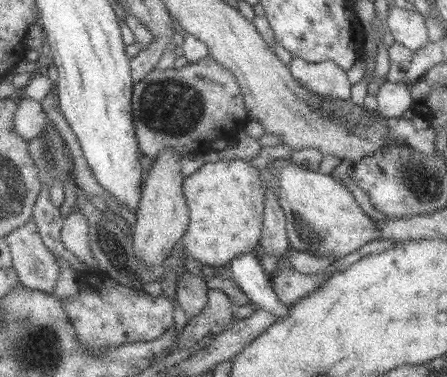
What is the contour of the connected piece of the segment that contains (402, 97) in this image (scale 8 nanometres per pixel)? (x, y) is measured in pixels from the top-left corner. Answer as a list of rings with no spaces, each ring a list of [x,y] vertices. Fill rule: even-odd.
[[[385,81],[376,96],[376,112],[386,119],[401,118],[406,110],[412,108],[413,98],[406,82]]]

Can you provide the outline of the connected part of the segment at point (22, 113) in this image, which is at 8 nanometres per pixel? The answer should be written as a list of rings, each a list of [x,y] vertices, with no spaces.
[[[22,97],[17,103],[17,113],[14,117],[14,130],[22,139],[30,141],[47,133],[47,113],[40,101],[31,97]]]

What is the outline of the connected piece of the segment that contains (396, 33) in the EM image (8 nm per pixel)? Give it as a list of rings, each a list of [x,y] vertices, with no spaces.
[[[394,6],[389,10],[387,21],[394,41],[402,44],[413,54],[430,43],[426,18],[418,11],[408,11]]]

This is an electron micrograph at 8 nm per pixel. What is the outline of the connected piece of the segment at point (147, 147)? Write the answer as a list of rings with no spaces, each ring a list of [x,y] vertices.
[[[210,56],[178,70],[176,68],[160,70],[156,67],[139,82],[133,83],[131,99],[136,139],[142,154],[152,159],[164,149],[174,149],[183,155],[193,151],[198,152],[198,147],[206,144],[208,140],[223,139],[230,133],[245,129],[251,120],[245,96],[242,94],[237,78],[230,70],[223,68]]]

